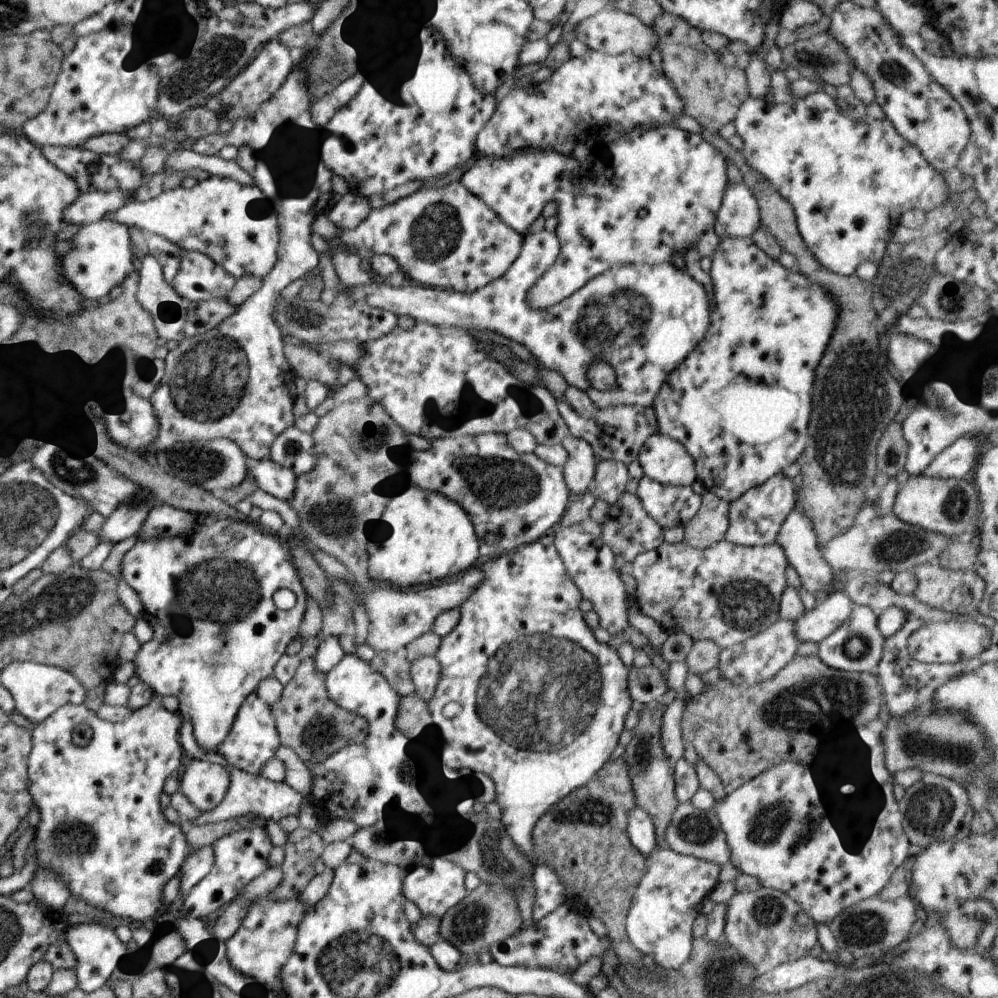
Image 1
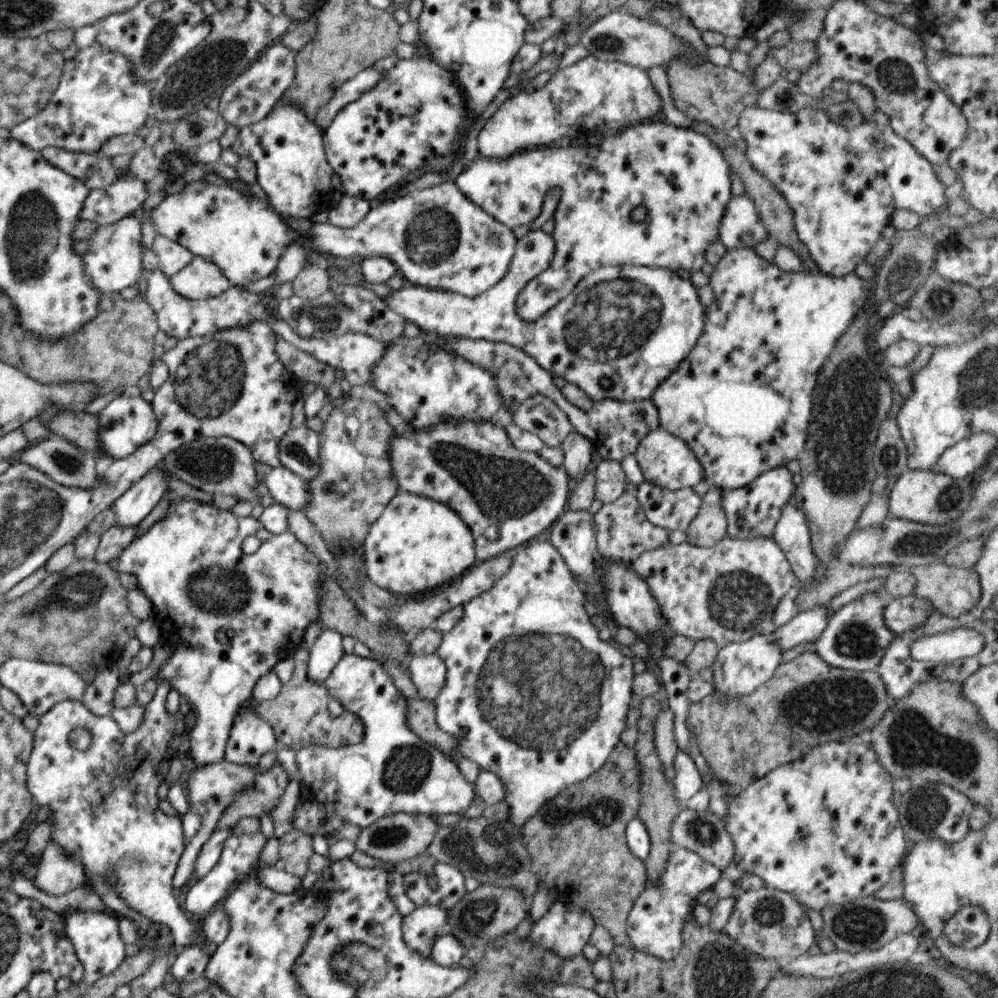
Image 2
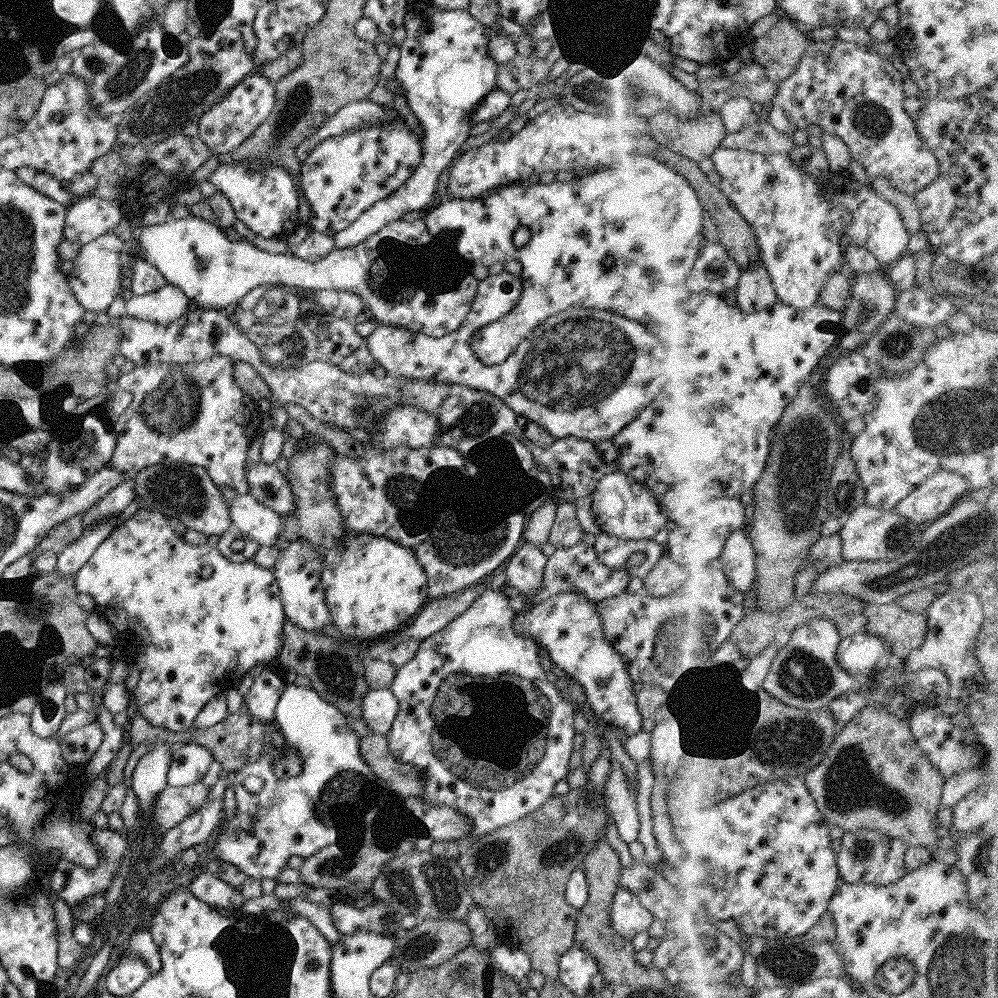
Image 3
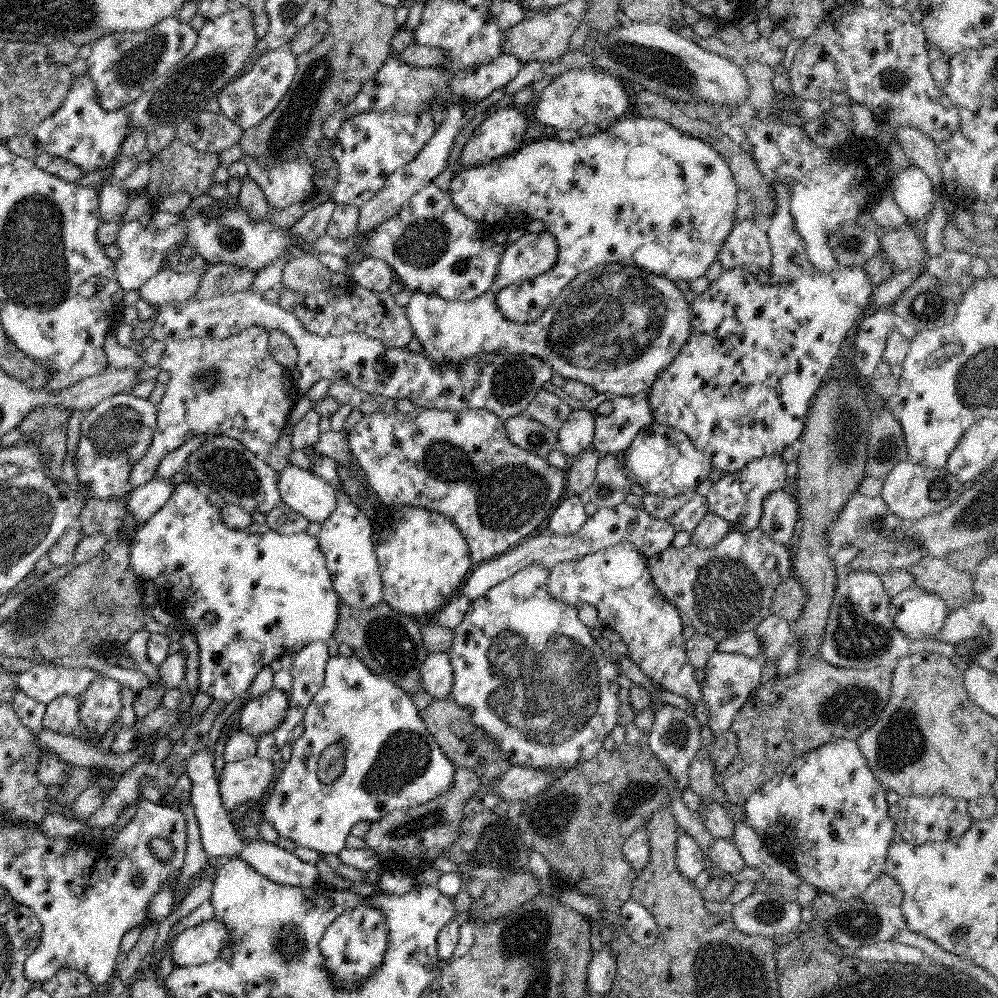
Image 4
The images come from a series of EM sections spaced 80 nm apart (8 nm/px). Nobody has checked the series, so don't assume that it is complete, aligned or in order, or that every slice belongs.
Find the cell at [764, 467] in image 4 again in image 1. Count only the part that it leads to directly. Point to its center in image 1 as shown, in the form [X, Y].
[755, 519]

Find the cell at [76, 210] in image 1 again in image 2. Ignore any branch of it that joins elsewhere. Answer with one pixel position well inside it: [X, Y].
[106, 206]

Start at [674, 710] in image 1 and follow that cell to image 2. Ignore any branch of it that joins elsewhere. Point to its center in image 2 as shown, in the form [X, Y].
[666, 746]

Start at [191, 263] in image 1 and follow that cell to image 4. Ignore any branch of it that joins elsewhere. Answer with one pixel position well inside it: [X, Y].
[167, 287]

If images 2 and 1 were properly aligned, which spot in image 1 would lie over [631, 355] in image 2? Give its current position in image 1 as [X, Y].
[631, 355]

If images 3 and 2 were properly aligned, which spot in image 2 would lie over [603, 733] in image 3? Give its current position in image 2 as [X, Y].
[656, 687]

